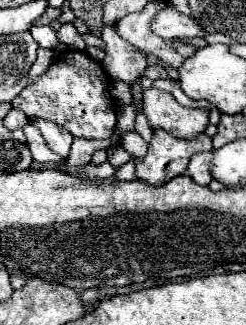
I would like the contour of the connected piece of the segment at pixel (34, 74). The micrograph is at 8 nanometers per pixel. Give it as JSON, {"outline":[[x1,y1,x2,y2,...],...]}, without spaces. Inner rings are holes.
{"outline":[[39,47,37,58,29,71,28,84,32,84,40,75,45,73,54,59,54,51]]}

